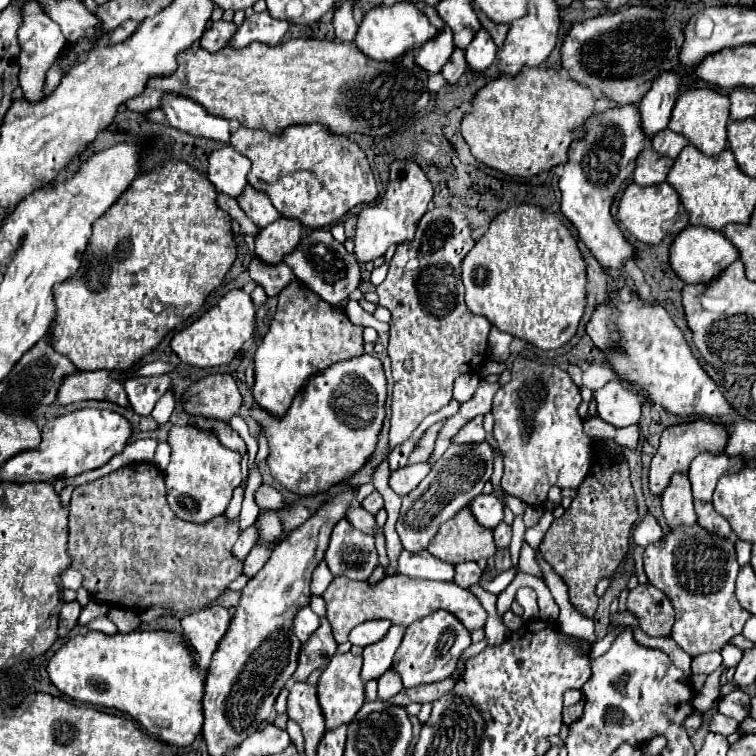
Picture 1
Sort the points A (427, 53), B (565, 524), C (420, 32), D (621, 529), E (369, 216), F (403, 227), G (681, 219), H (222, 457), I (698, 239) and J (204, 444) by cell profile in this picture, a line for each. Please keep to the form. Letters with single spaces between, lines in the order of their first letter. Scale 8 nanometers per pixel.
A
B D
C
E F
G
H J
I

